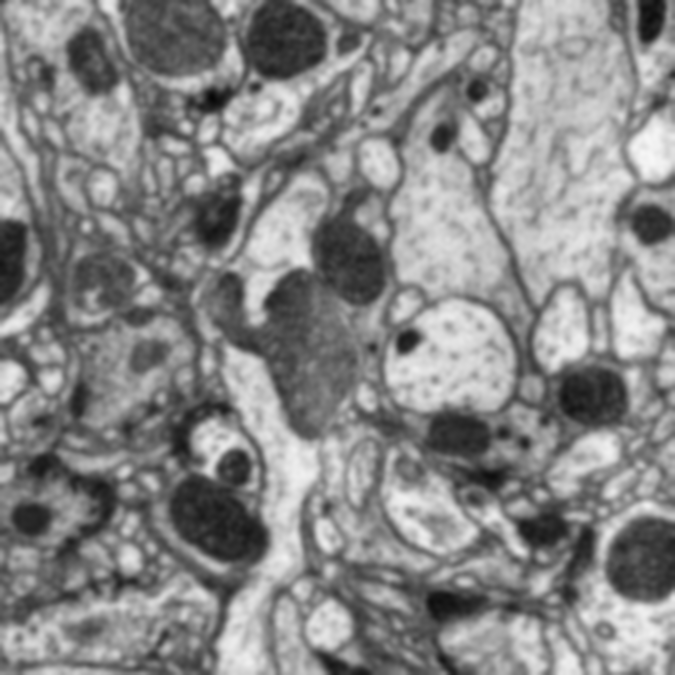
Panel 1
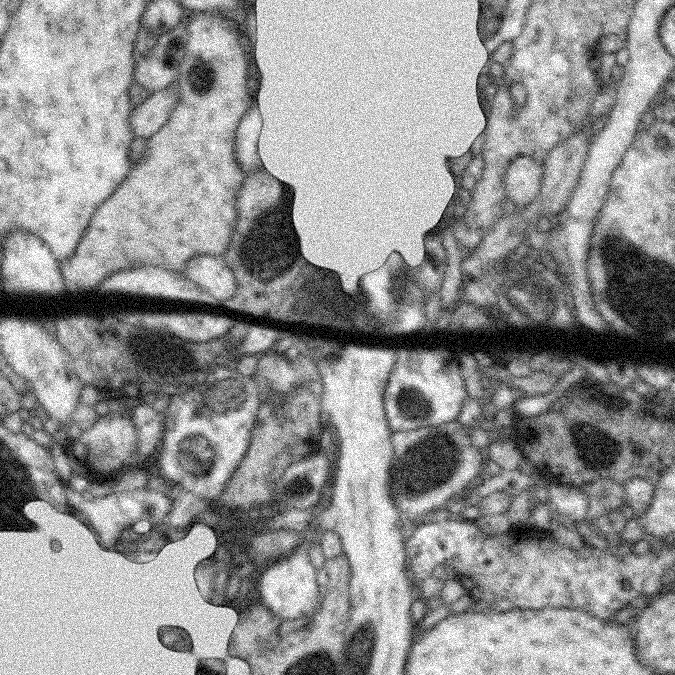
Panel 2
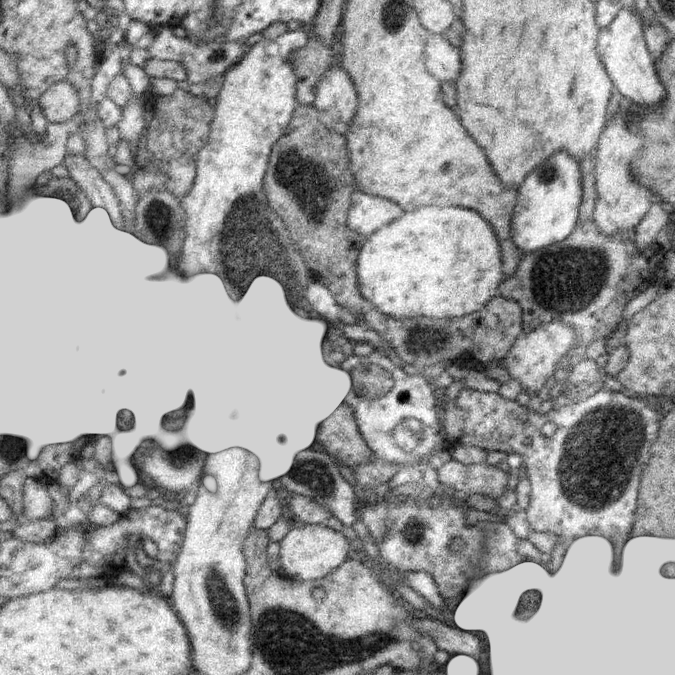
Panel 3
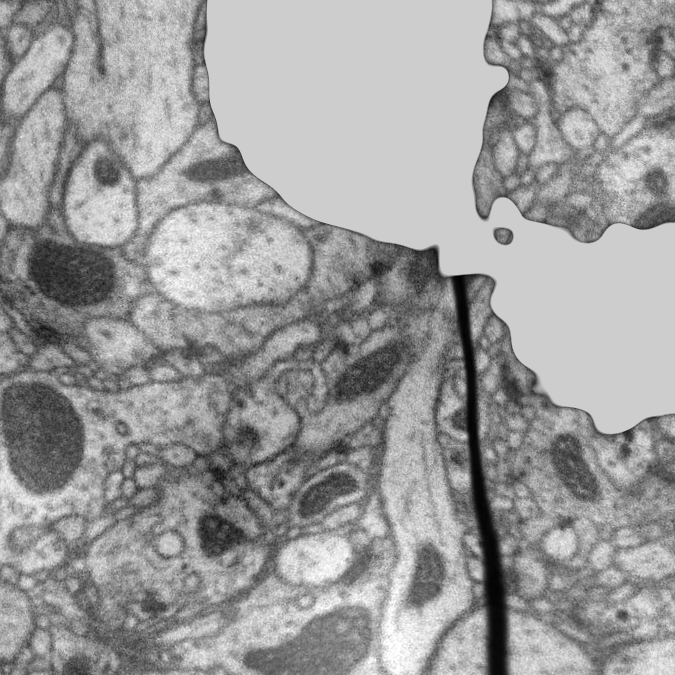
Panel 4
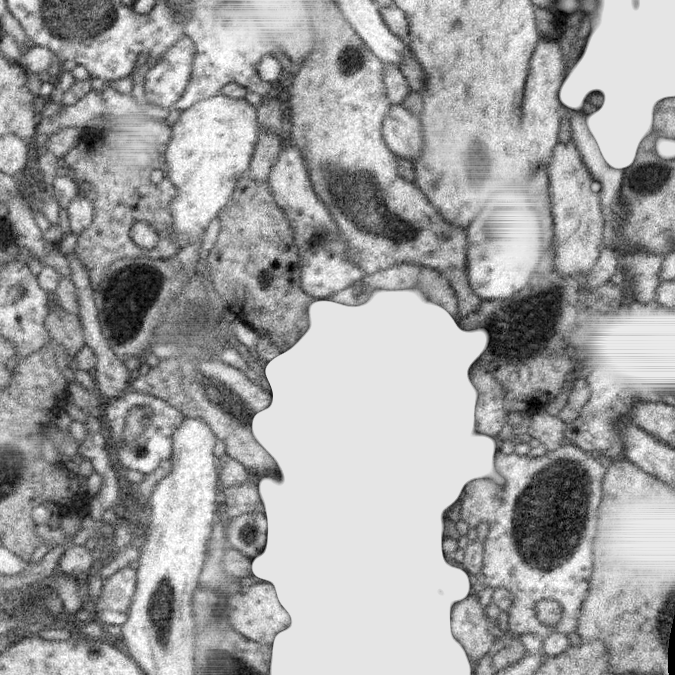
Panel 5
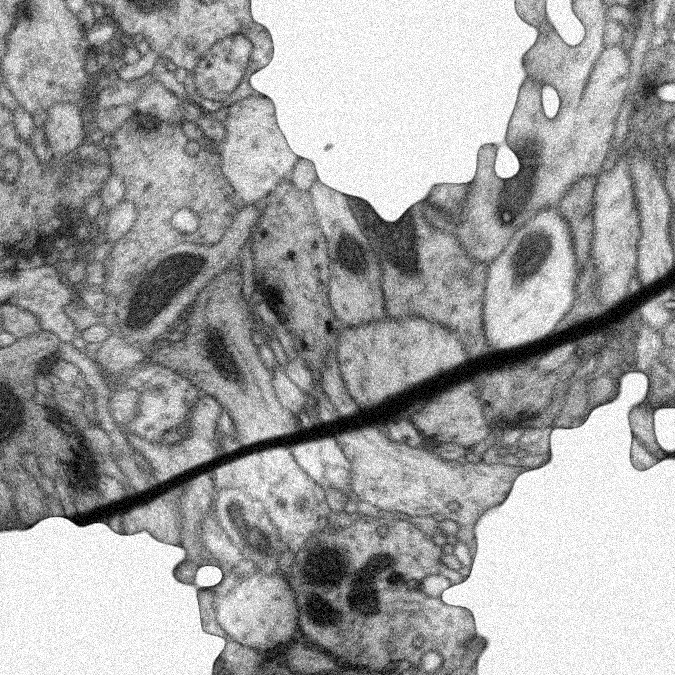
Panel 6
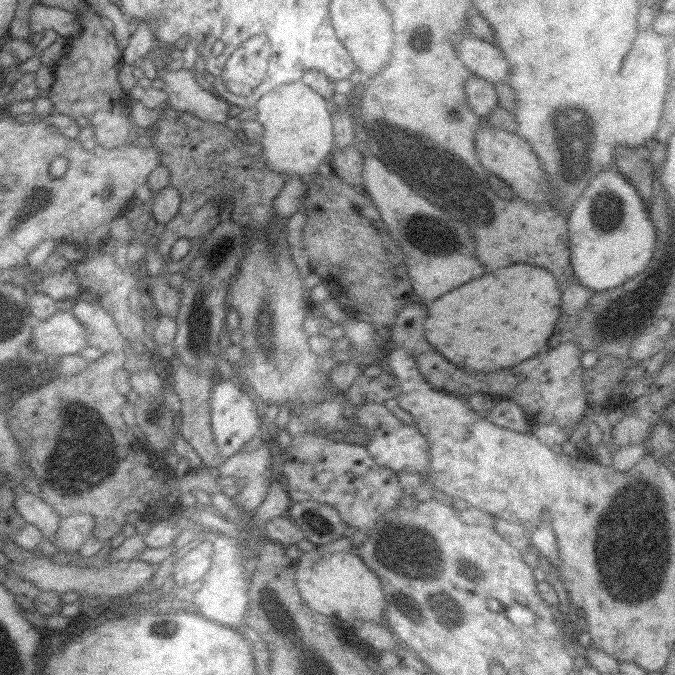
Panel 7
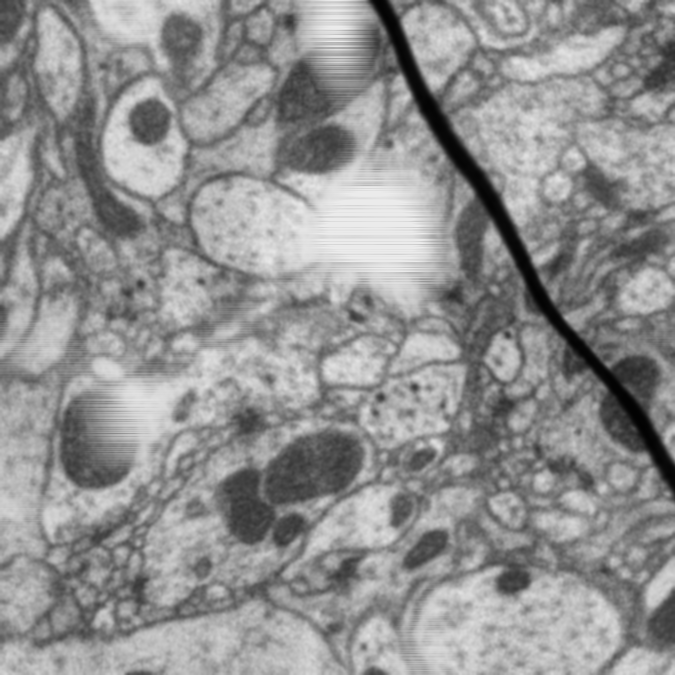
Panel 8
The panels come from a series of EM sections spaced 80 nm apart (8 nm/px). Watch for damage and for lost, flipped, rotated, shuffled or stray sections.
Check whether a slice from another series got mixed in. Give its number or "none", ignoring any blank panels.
none

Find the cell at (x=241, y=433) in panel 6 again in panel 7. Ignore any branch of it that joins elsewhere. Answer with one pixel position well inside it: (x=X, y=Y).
(x=214, y=169)

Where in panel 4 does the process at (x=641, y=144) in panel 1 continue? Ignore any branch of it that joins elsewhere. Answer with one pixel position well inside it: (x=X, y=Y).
(x=34, y=75)

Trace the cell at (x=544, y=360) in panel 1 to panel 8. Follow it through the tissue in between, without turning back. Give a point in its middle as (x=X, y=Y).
(x=144, y=147)

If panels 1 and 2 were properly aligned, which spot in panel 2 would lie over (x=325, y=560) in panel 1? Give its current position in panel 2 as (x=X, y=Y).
(x=311, y=509)

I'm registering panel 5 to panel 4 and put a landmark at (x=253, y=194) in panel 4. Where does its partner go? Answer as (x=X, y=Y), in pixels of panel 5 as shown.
(x=360, y=257)

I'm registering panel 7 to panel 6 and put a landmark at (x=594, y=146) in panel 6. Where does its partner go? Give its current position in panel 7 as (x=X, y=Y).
(x=642, y=130)

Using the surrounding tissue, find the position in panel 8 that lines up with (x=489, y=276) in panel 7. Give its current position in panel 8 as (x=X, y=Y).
(x=273, y=184)

